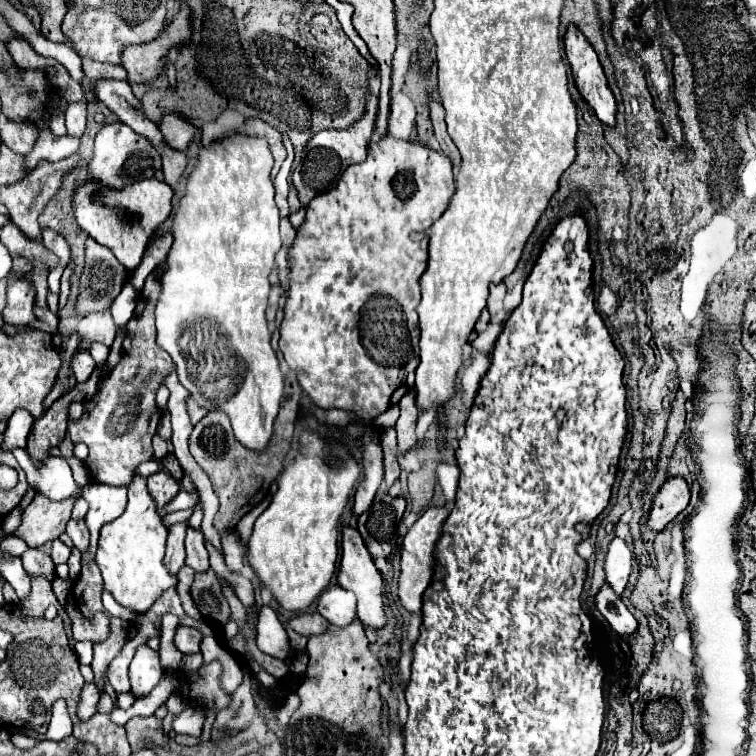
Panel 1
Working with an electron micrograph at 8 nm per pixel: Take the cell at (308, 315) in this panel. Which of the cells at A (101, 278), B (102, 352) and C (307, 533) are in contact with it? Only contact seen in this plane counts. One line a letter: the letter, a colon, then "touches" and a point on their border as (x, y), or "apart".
A: apart
B: apart
C: touches (358, 481)

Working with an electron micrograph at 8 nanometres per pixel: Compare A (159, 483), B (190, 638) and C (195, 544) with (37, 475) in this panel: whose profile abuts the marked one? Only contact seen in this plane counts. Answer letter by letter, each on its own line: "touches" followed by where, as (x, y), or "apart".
A: apart
B: apart
C: apart

